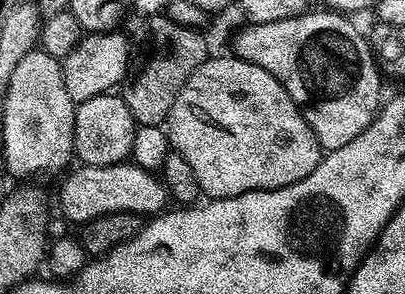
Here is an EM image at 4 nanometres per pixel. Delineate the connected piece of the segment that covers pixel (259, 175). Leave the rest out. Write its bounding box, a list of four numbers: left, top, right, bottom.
[167,56,323,199]

